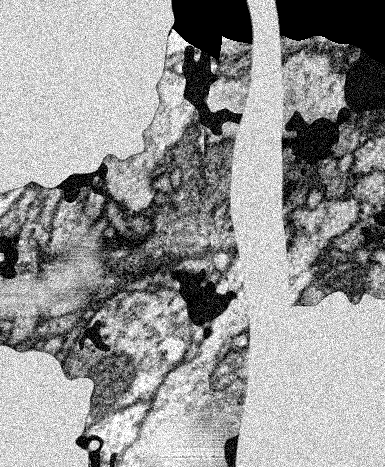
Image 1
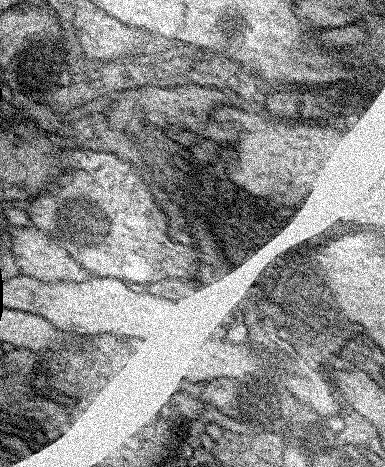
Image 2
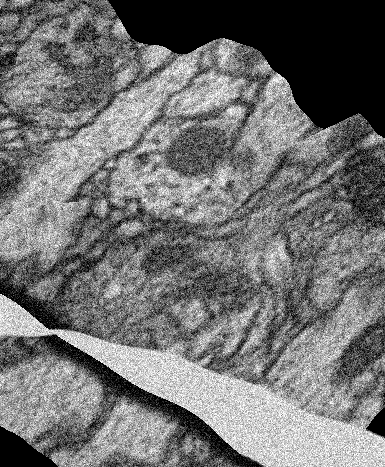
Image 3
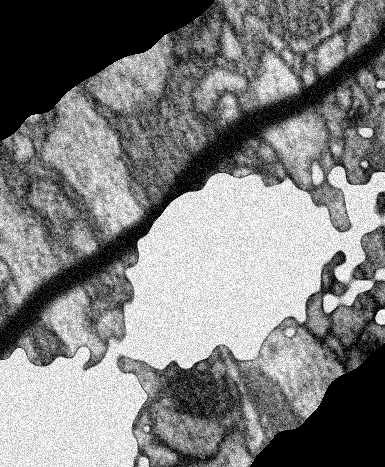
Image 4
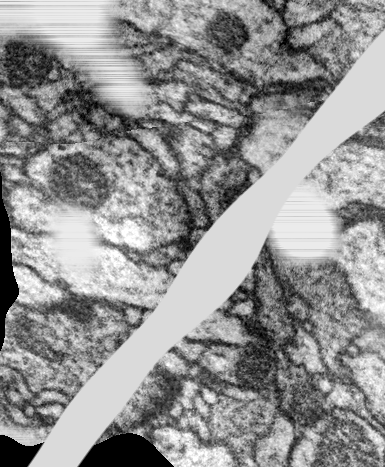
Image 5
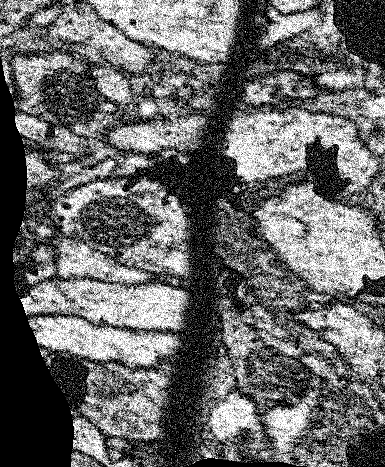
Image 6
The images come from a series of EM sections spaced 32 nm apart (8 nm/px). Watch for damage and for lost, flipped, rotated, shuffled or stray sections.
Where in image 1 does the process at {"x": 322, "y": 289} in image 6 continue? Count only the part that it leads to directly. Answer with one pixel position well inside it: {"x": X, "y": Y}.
{"x": 307, "y": 90}

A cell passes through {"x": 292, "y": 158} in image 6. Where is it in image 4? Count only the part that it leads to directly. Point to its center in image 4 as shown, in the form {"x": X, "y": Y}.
{"x": 84, "y": 148}

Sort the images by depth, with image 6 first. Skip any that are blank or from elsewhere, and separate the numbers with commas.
6, 5, 2, 1, 3, 4

